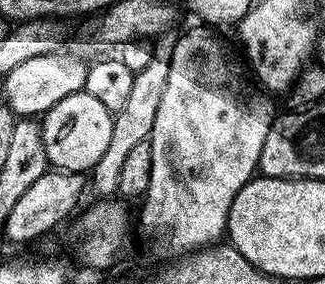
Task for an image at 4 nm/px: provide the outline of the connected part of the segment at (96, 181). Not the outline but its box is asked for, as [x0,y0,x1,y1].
[89,30,177,197]

